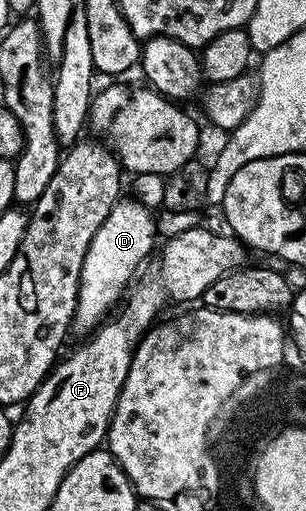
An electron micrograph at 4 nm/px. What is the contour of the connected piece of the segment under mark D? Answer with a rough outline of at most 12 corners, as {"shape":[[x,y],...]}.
{"shape":[[136,198],[111,206],[83,258],[74,329],[122,303],[158,243]]}

